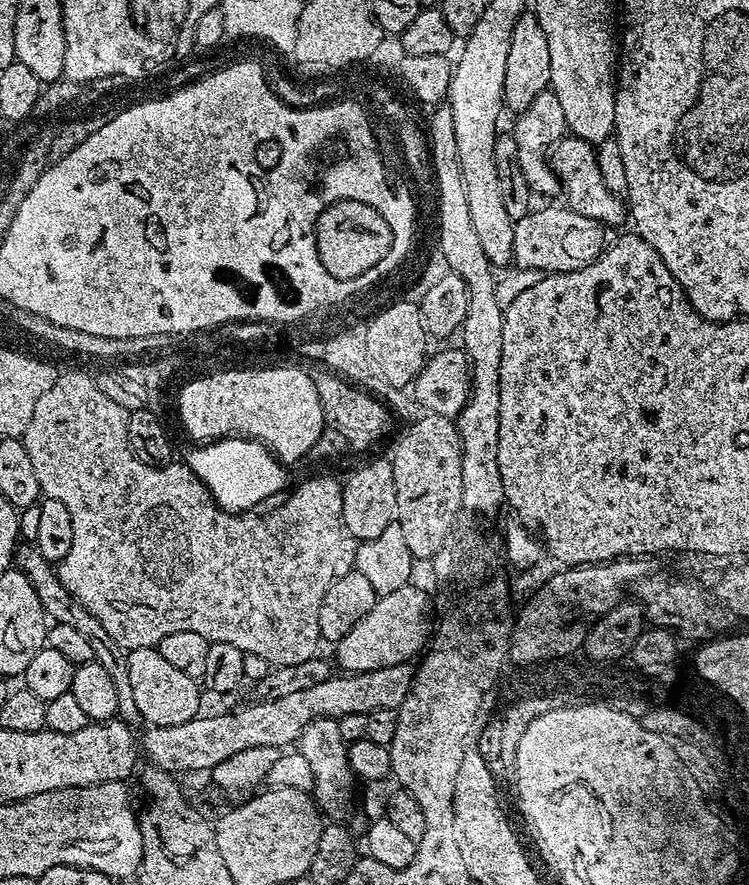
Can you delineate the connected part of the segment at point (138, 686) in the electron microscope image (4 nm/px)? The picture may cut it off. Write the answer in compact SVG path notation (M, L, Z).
M159 647L133 648L128 652L130 666L130 691L134 693L134 702L138 705L138 714L145 725L157 728L158 726L182 726L182 722L190 722L201 715L200 692L201 685L194 678L182 674L171 662L162 658Z

